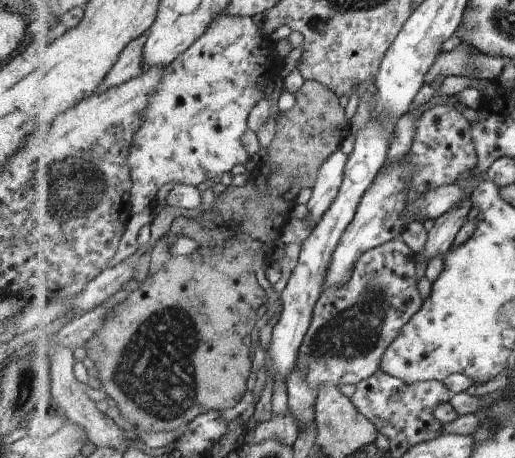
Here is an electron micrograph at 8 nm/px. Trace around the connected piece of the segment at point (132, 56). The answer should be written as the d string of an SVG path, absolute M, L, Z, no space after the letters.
M143 34L139 39L133 40L127 47L124 47L124 55L116 61L116 66L112 67L112 75L108 75L108 79L104 79L104 83L98 87L97 93L102 94L110 89L116 89L144 73L146 41L148 41L148 34Z

